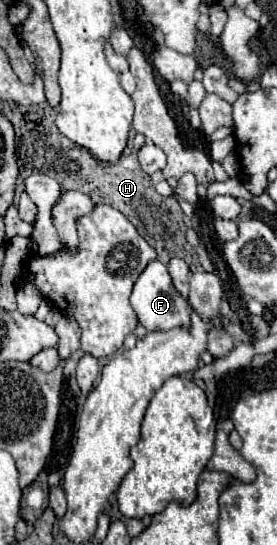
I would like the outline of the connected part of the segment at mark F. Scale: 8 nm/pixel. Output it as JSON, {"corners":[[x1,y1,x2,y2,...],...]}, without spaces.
{"corners":[[152,261,152,263,142,271,142,275,138,277,138,281,136,281,136,285,134,285,130,303,132,303,132,309,134,309,136,315,138,315,140,325,142,325,146,331,168,331,168,329,174,329,174,327,190,329,190,313,192,313,192,307,190,307,190,303,176,291,176,287,172,285,172,279,170,279,170,275,168,275,168,267,166,267,164,263,160,263,160,261]]}

